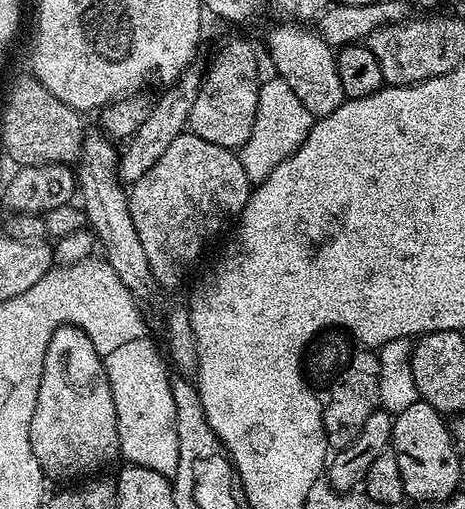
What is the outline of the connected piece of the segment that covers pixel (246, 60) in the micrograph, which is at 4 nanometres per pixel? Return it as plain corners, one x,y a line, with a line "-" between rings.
243,38
229,39
202,71
197,98
187,117
190,133
209,140
209,144
221,144
226,150
243,146
252,131
260,85
259,58
254,48

